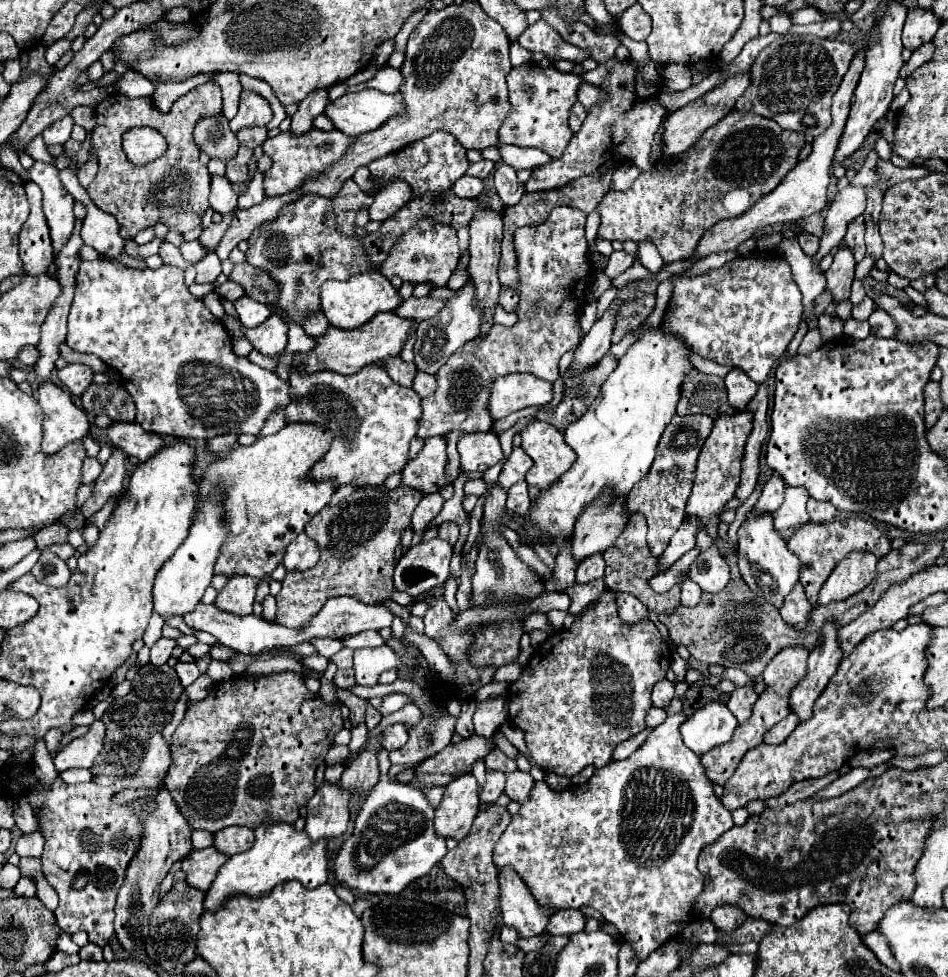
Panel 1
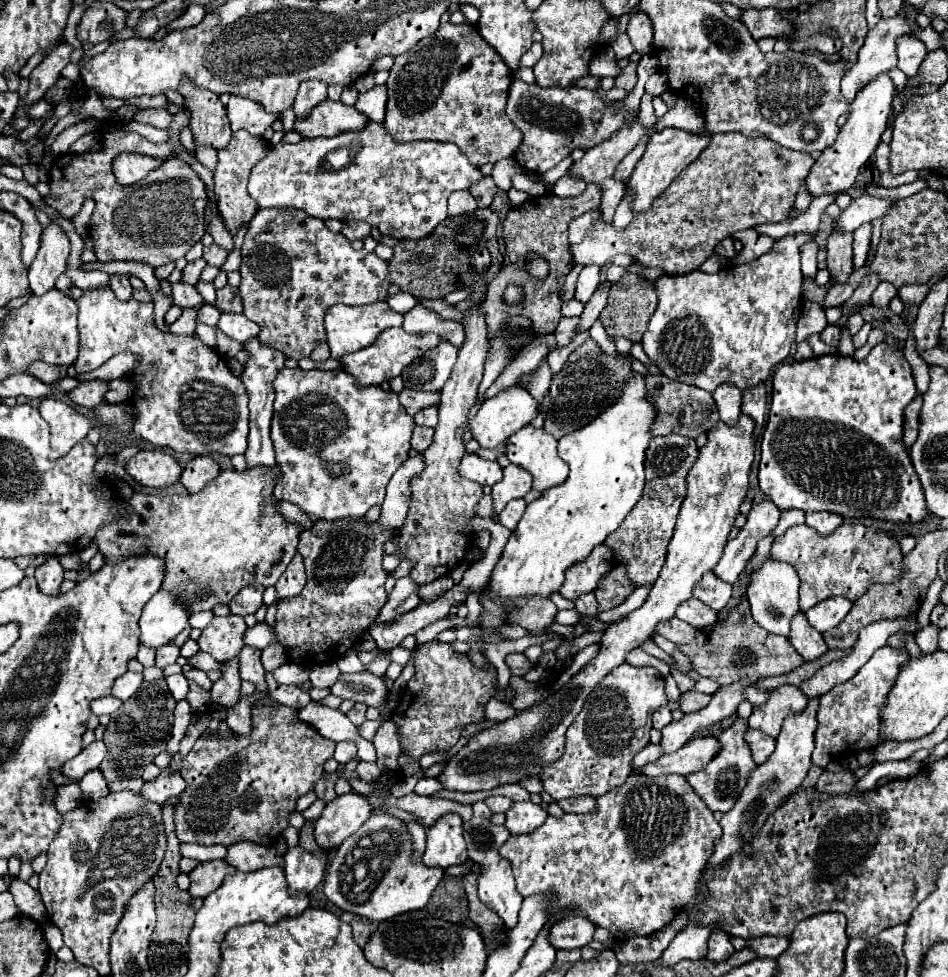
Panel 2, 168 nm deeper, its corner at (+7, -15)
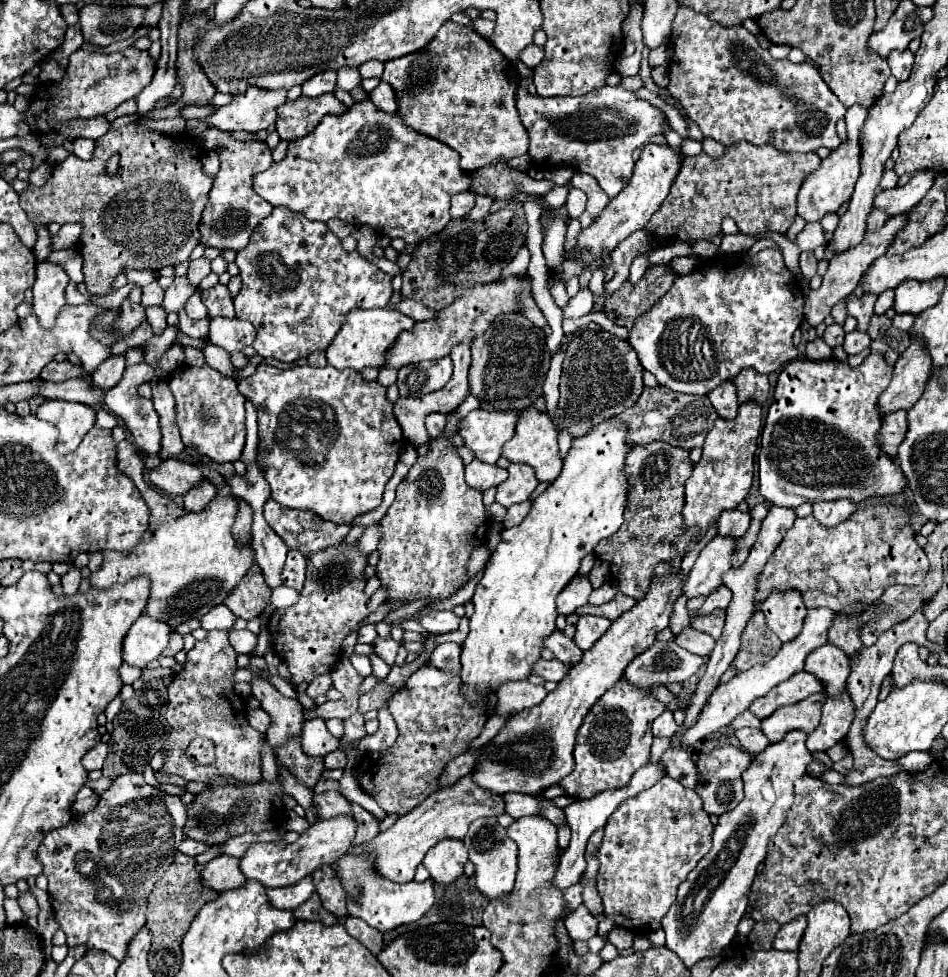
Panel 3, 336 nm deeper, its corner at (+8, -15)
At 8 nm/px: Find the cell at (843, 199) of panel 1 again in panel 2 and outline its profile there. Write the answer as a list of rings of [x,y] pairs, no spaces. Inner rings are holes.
[[[862,194],[856,200],[852,200],[852,204],[846,210],[842,210],[840,218],[834,224],[840,224],[842,232],[854,232],[860,224],[886,216],[892,202],[894,200],[890,200],[890,198]]]

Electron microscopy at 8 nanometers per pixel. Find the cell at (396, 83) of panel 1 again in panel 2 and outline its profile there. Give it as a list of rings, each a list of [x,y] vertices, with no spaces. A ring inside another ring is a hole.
[[[374,86],[366,94],[358,96],[356,108],[370,120],[382,122],[386,114],[386,86]]]

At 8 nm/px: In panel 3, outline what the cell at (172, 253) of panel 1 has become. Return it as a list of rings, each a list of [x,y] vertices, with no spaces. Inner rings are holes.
[[[195,292],[195,294],[187,300],[185,312],[187,312],[189,318],[205,318],[205,316],[207,316],[207,308],[205,308],[205,304],[203,304],[199,292]]]

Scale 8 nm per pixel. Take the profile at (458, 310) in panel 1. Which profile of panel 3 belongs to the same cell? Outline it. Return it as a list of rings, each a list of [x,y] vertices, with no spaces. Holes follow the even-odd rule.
[[[449,356],[429,362],[419,362],[415,366],[403,366],[397,376],[397,386],[401,396],[423,396],[443,388],[453,374],[453,362]]]

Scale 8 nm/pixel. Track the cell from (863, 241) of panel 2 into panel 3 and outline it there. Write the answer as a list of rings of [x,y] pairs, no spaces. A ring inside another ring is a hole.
[[[871,210],[869,218],[867,218],[867,232],[875,232],[879,230],[883,224],[885,224],[887,216],[883,212],[877,212],[877,210]]]

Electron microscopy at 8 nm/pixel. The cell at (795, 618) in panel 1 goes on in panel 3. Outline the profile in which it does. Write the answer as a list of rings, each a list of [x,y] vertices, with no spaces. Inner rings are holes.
[[[827,642],[807,656],[805,672],[811,672],[823,680],[825,692],[833,696],[845,690],[845,680],[849,676],[849,658],[845,652]]]

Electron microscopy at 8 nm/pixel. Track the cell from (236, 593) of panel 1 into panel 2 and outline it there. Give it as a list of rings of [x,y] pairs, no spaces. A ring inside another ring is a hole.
[[[214,616],[214,620],[210,622],[208,628],[202,630],[200,638],[198,638],[198,646],[200,652],[210,654],[214,660],[218,662],[228,662],[234,656],[240,654],[244,642],[244,630],[246,630],[246,622],[242,616]]]

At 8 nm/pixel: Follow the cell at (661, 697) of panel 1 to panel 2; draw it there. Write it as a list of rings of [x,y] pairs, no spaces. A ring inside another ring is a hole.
[[[662,706],[658,712],[654,712],[654,718],[652,718],[652,726],[662,730],[666,724],[672,722],[672,714],[670,714],[670,708],[668,706]]]

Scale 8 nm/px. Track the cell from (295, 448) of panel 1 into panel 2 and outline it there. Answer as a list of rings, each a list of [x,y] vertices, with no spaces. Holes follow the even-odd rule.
[[[278,466],[266,470],[266,468],[254,468],[254,470],[246,470],[246,472],[236,472],[236,470],[226,470],[226,472],[220,472],[218,480],[214,478],[202,492],[198,494],[186,494],[186,496],[150,496],[150,494],[142,494],[142,492],[134,492],[134,496],[128,500],[128,506],[126,506],[126,514],[128,518],[124,520],[114,520],[110,522],[108,526],[100,528],[98,534],[96,534],[96,544],[98,544],[98,550],[100,554],[104,556],[104,562],[120,562],[120,560],[126,560],[130,556],[140,556],[140,554],[154,554],[154,556],[160,556],[164,558],[166,562],[166,568],[164,568],[164,580],[162,580],[162,588],[164,590],[170,590],[170,592],[176,592],[178,596],[178,602],[188,608],[190,614],[194,612],[200,612],[200,610],[212,610],[216,604],[228,604],[232,600],[234,594],[238,594],[238,590],[242,590],[246,584],[250,582],[258,582],[258,584],[264,584],[264,586],[274,586],[278,582],[278,578],[284,574],[286,566],[290,564],[292,556],[296,554],[296,546],[298,546],[298,536],[302,532],[302,528],[298,524],[290,524],[286,522],[278,510],[276,510],[276,500],[272,496],[272,488],[276,484],[276,478],[278,478]]]

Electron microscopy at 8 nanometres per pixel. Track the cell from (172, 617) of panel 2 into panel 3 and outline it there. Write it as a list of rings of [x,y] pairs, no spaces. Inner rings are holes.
[[[141,614],[125,636],[123,660],[133,666],[145,668],[145,664],[159,658],[167,648],[171,632],[173,628],[167,622]]]

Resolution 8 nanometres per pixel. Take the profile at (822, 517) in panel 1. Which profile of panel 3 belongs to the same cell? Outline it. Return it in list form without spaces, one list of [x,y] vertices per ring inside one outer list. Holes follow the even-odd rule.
[[[835,500],[835,502],[817,502],[813,504],[813,516],[825,528],[835,528],[837,524],[845,522],[849,514],[857,510],[857,504],[851,500]]]

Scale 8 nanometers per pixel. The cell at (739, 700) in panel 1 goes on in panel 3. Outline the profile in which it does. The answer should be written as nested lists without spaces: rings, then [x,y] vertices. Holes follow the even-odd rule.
[[[721,746],[715,748],[709,754],[701,754],[697,760],[697,772],[699,772],[699,784],[695,786],[695,792],[701,796],[707,814],[721,816],[723,812],[733,810],[743,800],[743,780],[741,774],[751,764],[751,754],[743,752],[735,746]]]

